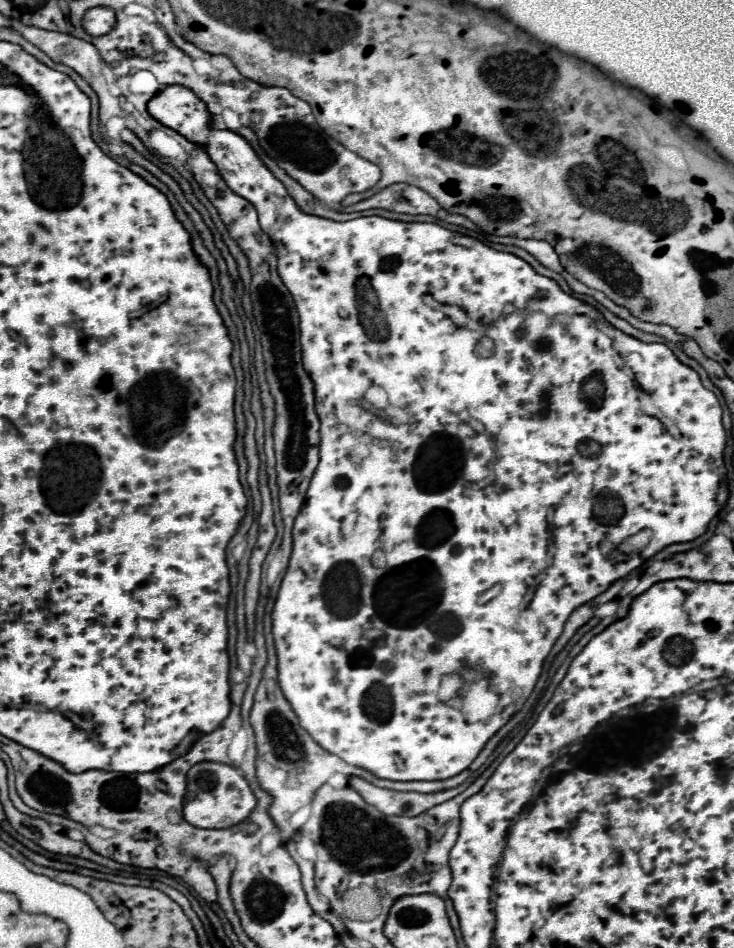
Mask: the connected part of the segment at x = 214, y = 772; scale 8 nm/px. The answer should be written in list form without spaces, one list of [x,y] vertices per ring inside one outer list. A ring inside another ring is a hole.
[[[200,761],[192,765],[186,777],[188,777],[188,785],[186,785],[188,797],[184,799],[184,819],[194,827],[202,827],[202,829],[232,827],[244,821],[256,805],[256,797],[252,795],[246,779],[232,765]]]

